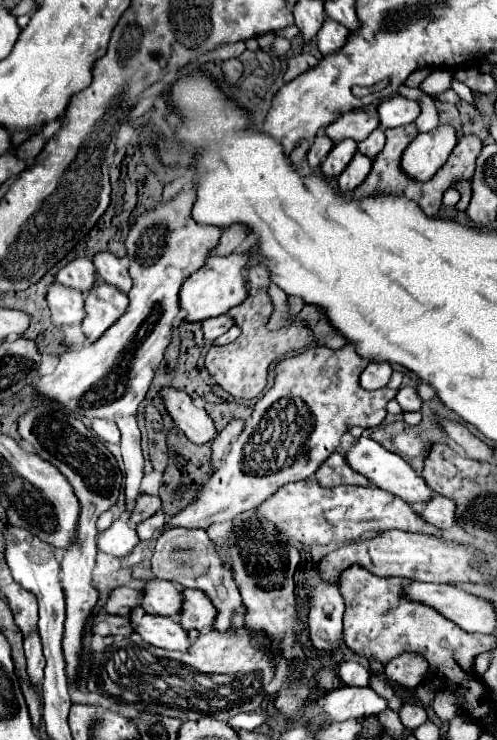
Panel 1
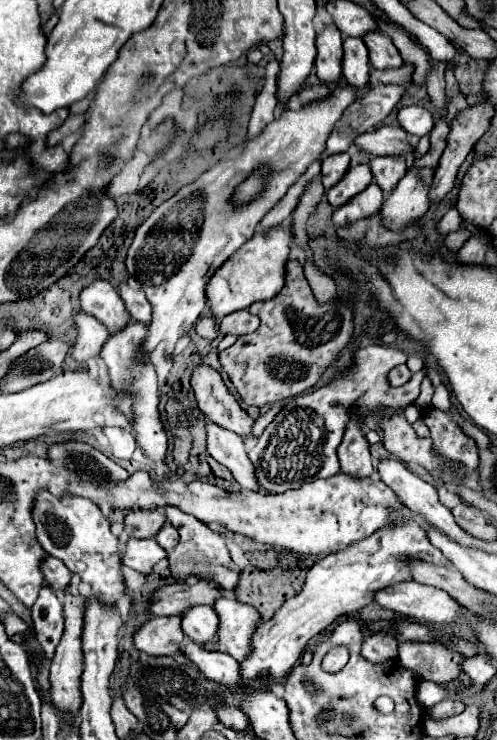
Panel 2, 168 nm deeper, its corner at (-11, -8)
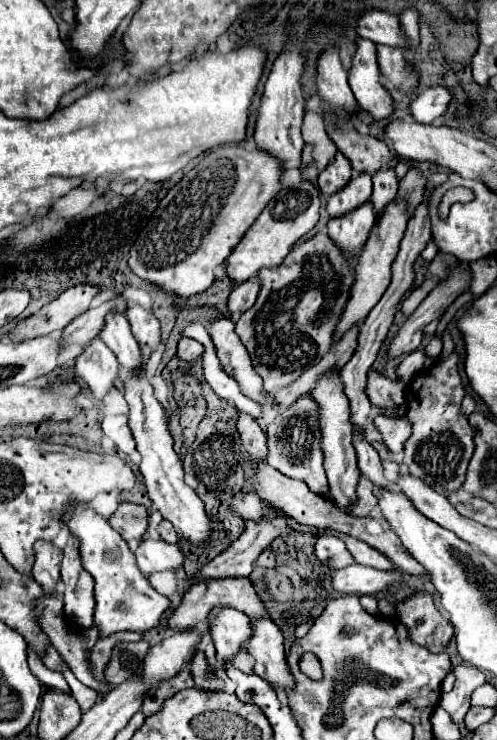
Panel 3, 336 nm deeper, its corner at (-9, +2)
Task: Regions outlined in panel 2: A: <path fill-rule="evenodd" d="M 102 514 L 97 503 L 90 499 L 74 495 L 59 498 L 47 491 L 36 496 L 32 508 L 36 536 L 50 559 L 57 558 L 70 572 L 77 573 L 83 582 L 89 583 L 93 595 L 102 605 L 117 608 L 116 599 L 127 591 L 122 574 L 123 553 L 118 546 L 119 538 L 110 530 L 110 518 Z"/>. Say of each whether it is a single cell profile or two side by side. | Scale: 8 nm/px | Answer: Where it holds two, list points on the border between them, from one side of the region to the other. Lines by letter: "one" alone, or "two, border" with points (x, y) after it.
A: one

